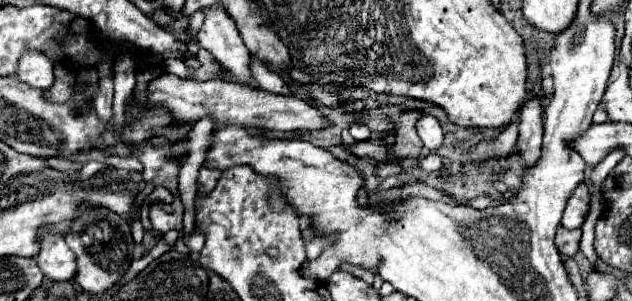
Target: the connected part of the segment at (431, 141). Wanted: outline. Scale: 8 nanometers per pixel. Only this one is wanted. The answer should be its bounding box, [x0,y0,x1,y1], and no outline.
[417,115,443,149]

